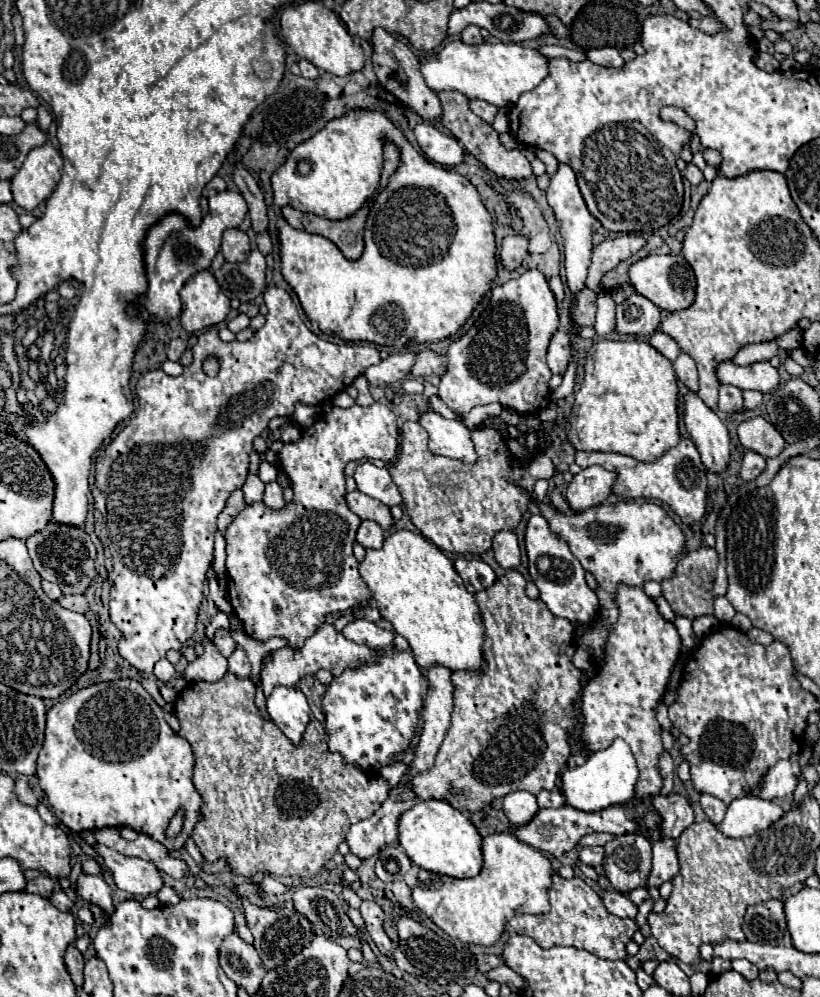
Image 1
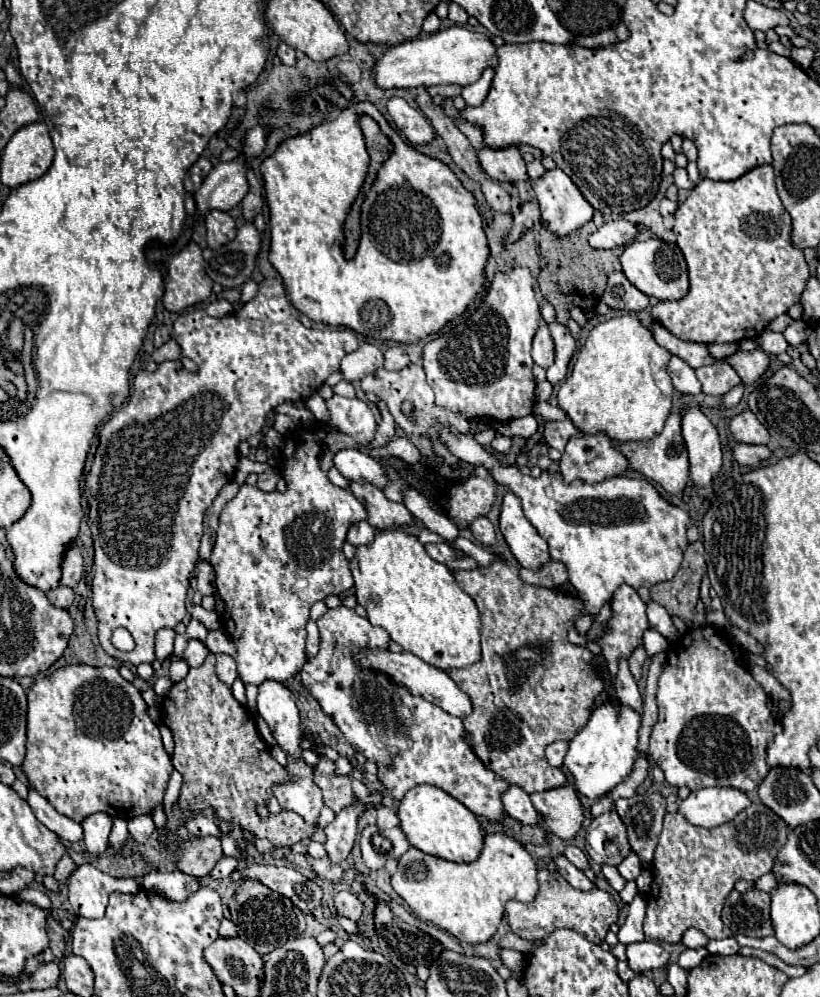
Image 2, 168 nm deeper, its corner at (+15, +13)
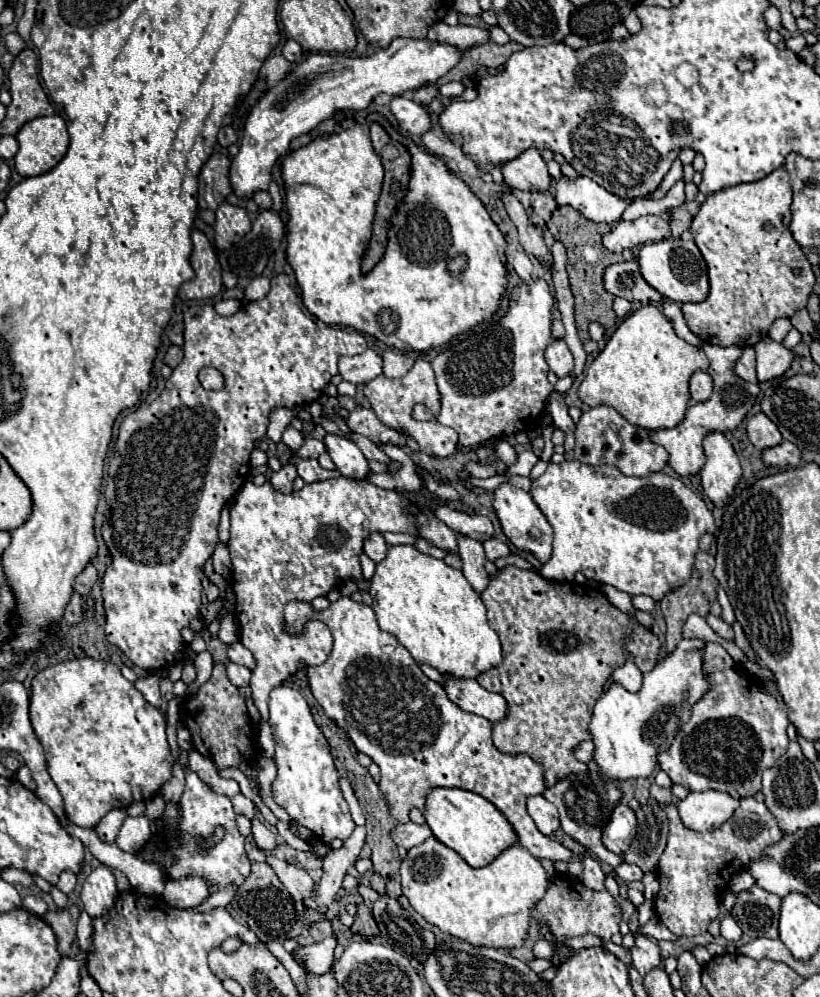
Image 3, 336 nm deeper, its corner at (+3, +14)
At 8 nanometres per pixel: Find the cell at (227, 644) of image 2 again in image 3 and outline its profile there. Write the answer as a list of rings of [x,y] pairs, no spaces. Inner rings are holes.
[[[233,642],[233,644],[229,644],[227,652],[229,652],[229,660],[235,662],[235,664],[243,664],[243,666],[247,666],[247,668],[253,668],[253,666],[255,666],[253,654],[251,654],[241,642]]]

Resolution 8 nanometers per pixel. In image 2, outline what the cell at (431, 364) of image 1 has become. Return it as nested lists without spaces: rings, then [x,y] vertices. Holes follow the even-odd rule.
[[[389,347],[383,351],[383,357],[385,357],[385,369],[389,371],[399,371],[403,367],[409,365],[409,357],[405,355],[405,351],[401,347]]]

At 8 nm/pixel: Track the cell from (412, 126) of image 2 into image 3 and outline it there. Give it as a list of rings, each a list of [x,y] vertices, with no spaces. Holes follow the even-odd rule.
[[[397,96],[391,100],[389,106],[391,106],[391,112],[395,114],[399,126],[403,130],[407,130],[409,134],[421,136],[431,130],[429,112],[421,104],[413,102],[411,96]]]

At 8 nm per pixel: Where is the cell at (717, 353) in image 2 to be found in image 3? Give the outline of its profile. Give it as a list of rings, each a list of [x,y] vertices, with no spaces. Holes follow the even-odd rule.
[[[649,304],[629,314],[619,324],[607,346],[585,370],[577,394],[585,406],[611,406],[639,428],[651,432],[675,428],[685,418],[687,402],[691,398],[689,378],[697,368],[709,368],[709,358],[703,348],[681,340],[659,308]]]

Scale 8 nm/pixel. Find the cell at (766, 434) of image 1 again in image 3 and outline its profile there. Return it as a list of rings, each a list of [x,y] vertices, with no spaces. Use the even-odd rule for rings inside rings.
[[[759,412],[747,420],[747,436],[749,436],[751,444],[759,450],[777,446],[783,440],[777,426],[763,412]]]

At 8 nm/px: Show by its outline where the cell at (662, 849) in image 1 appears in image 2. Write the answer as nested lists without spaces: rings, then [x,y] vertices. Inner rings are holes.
[[[629,853],[629,855],[617,865],[617,871],[621,873],[621,877],[623,877],[625,881],[635,881],[635,879],[639,877],[639,873],[641,873],[641,861],[639,861],[639,857],[637,857],[635,853]]]

